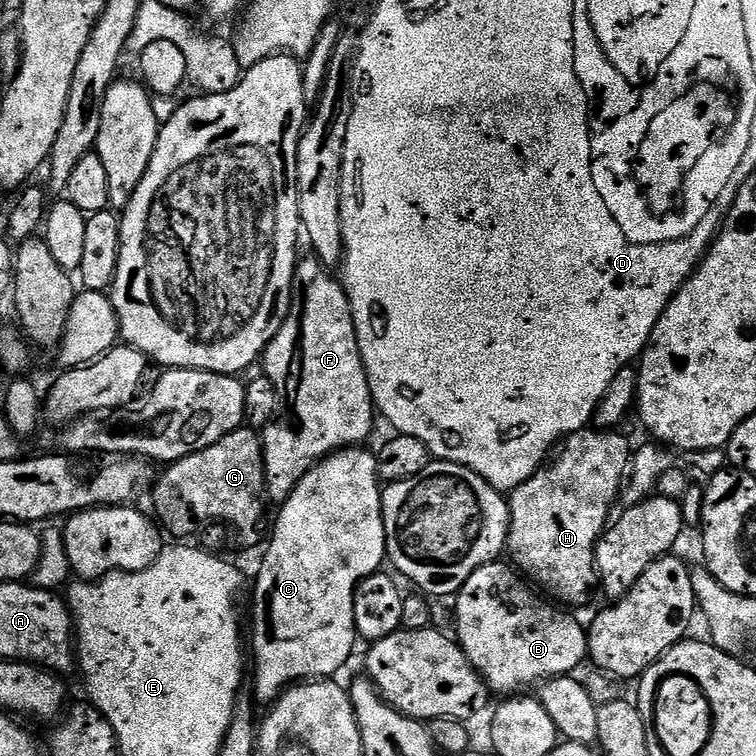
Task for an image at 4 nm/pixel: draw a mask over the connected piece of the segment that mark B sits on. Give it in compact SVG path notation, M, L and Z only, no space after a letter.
M500 563L483 564L478 570L474 570L474 574L466 578L466 582L454 597L456 603L454 636L476 673L484 679L484 683L493 693L508 692L504 694L516 694L519 693L516 692L519 688L524 688L527 684L536 686L543 681L551 680L554 676L575 673L577 671L575 668L583 660L589 659L588 634L585 625L583 623L580 625L568 613L571 611L561 610L551 599L541 595L515 567L507 568Z

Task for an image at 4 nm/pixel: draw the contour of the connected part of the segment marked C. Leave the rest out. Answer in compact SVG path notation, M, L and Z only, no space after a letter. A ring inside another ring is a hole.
M349 446L347 448L341 448L338 452L333 452L330 456L325 456L323 460L320 461L316 467L311 468L306 475L298 482L298 486L294 486L294 490L290 493L287 498L285 498L284 503L279 505L278 511L280 512L276 516L276 525L272 528L272 541L268 544L268 549L264 552L264 561L260 564L260 573L256 576L256 589L252 592L252 648L250 644L250 656L256 659L256 692L254 691L254 696L257 701L260 700L264 704L271 705L275 700L280 697L281 692L285 688L299 684L301 682L311 682L314 680L323 680L325 678L335 677L336 671L347 662L352 656L352 651L355 650L356 644L358 645L358 637L356 634L356 627L354 626L354 594L356 593L356 588L360 583L367 578L367 576L372 576L375 572L381 571L385 567L386 557L388 555L388 547L386 546L386 526L384 525L384 502L382 499L382 481L380 475L376 472L376 458L375 455L370 451L367 452L367 447L364 446Z

